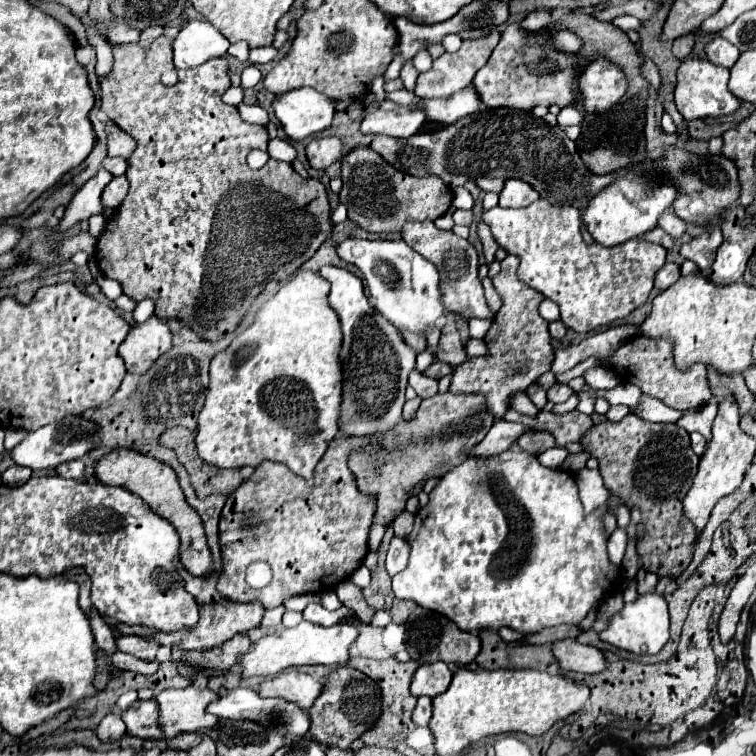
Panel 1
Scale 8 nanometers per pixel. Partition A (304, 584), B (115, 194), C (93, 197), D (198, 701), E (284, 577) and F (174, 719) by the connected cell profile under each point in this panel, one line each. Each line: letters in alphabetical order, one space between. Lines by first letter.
A E
B
C
D F

